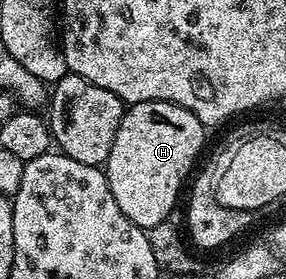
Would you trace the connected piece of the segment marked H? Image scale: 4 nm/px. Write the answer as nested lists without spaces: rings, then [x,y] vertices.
[[[134,102],[125,109],[122,124],[118,124],[118,136],[114,136],[114,148],[110,148],[106,173],[110,192],[114,192],[114,200],[118,200],[118,208],[122,208],[129,220],[145,232],[154,224],[162,224],[173,217],[172,209],[180,198],[180,189],[183,186],[185,189],[197,165],[196,157],[204,146],[204,134],[206,127],[185,106],[173,102]]]

